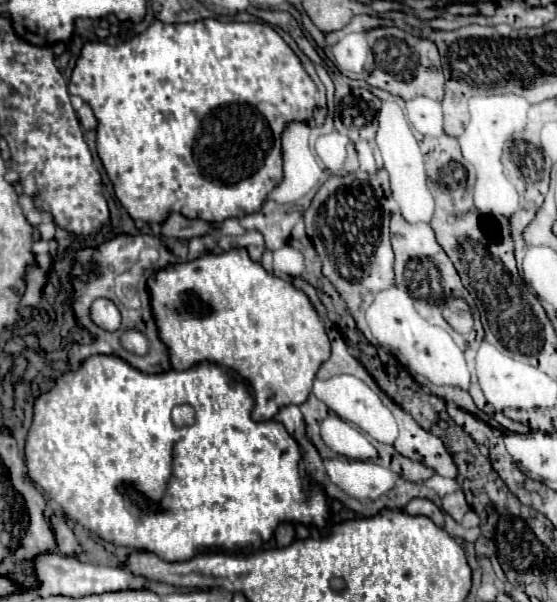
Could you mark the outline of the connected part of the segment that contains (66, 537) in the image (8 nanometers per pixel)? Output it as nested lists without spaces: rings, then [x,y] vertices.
[[[51,514],[51,526],[55,530],[55,536],[57,536],[57,544],[59,544],[59,552],[61,554],[73,556],[73,554],[83,552],[83,546],[79,544],[79,540],[75,538],[73,530],[67,526],[67,522],[65,522],[63,516]]]

